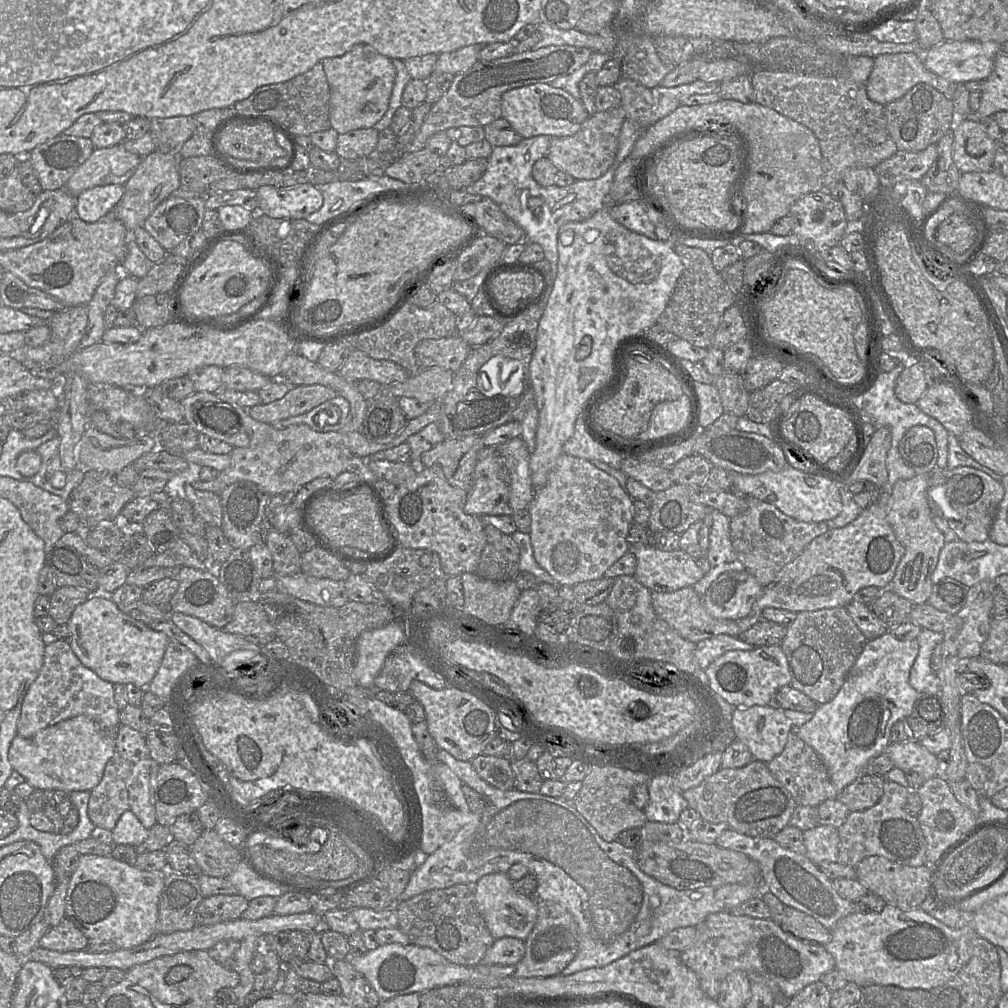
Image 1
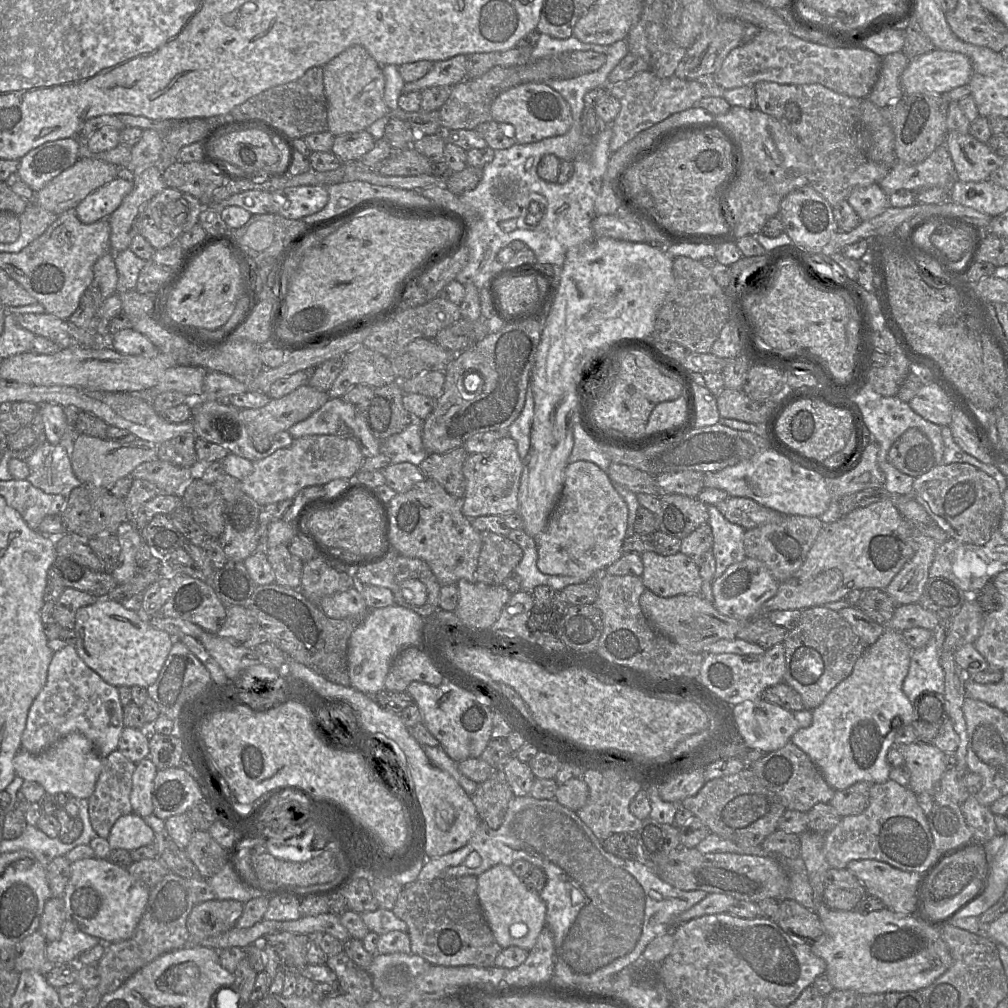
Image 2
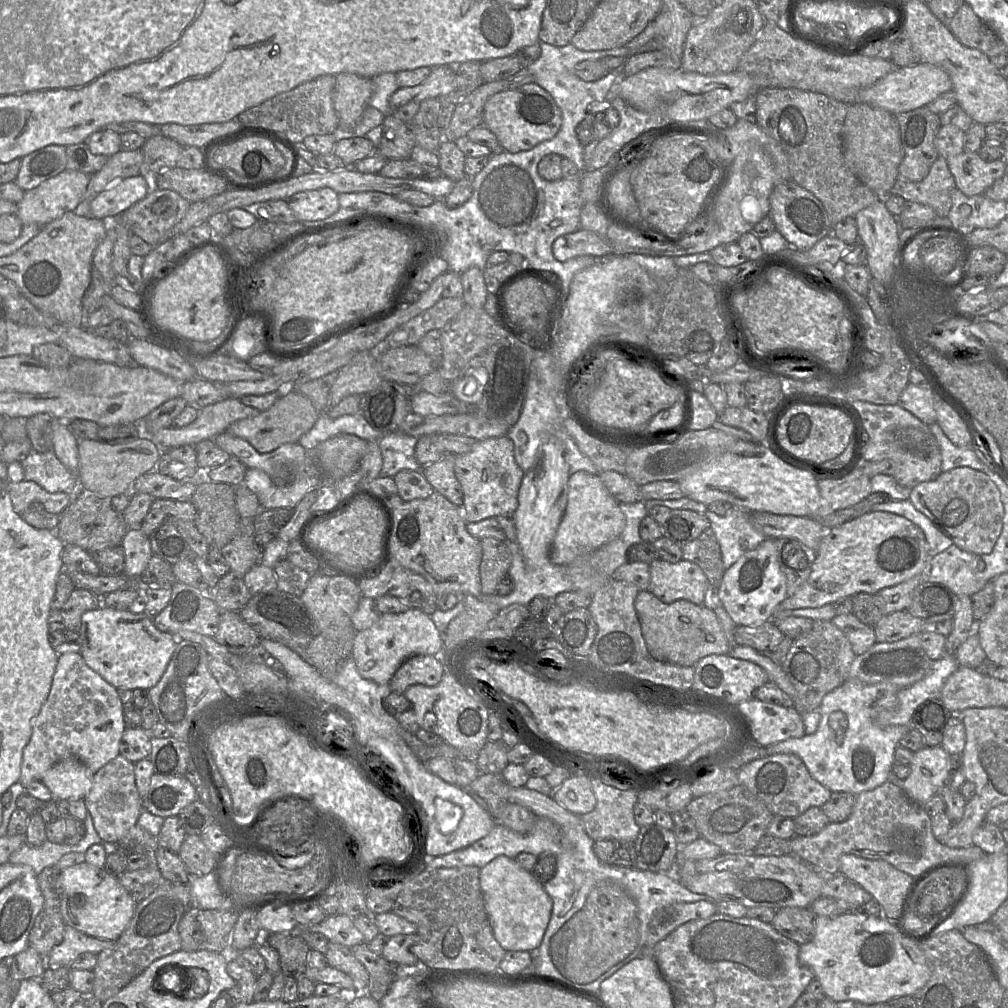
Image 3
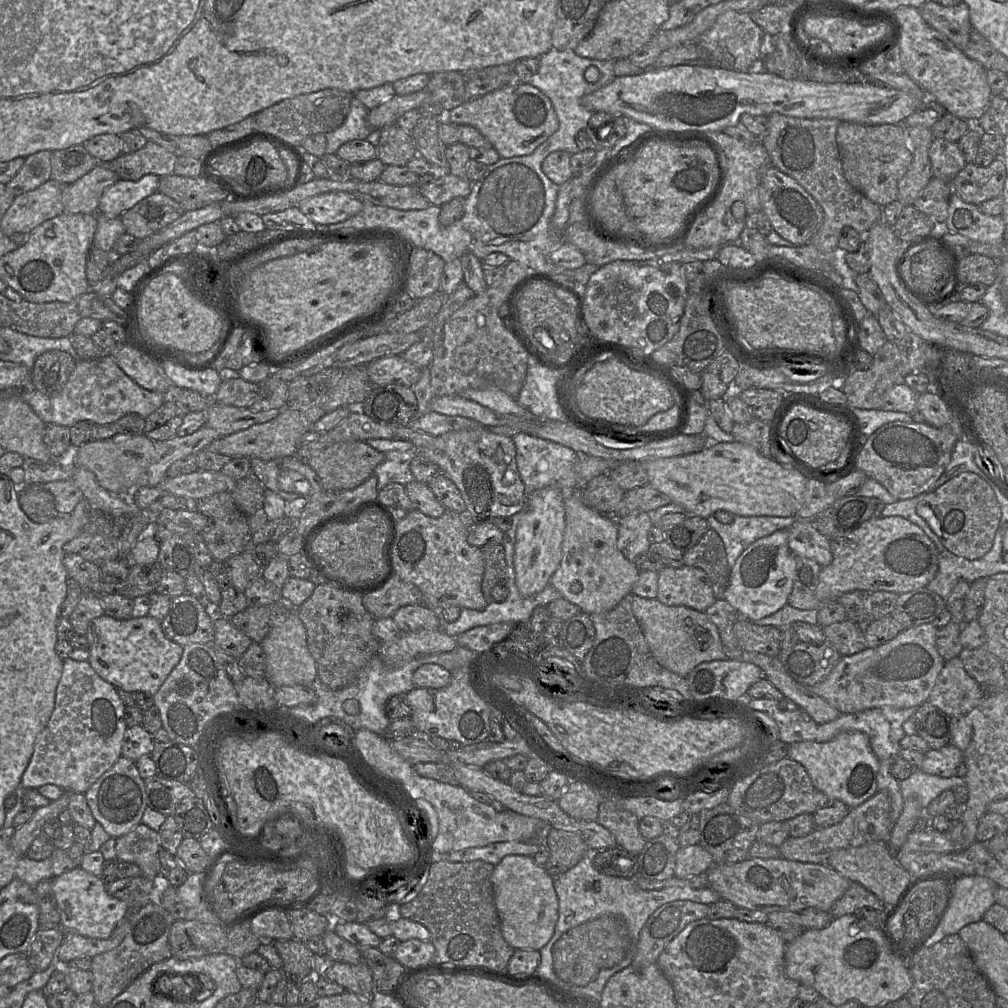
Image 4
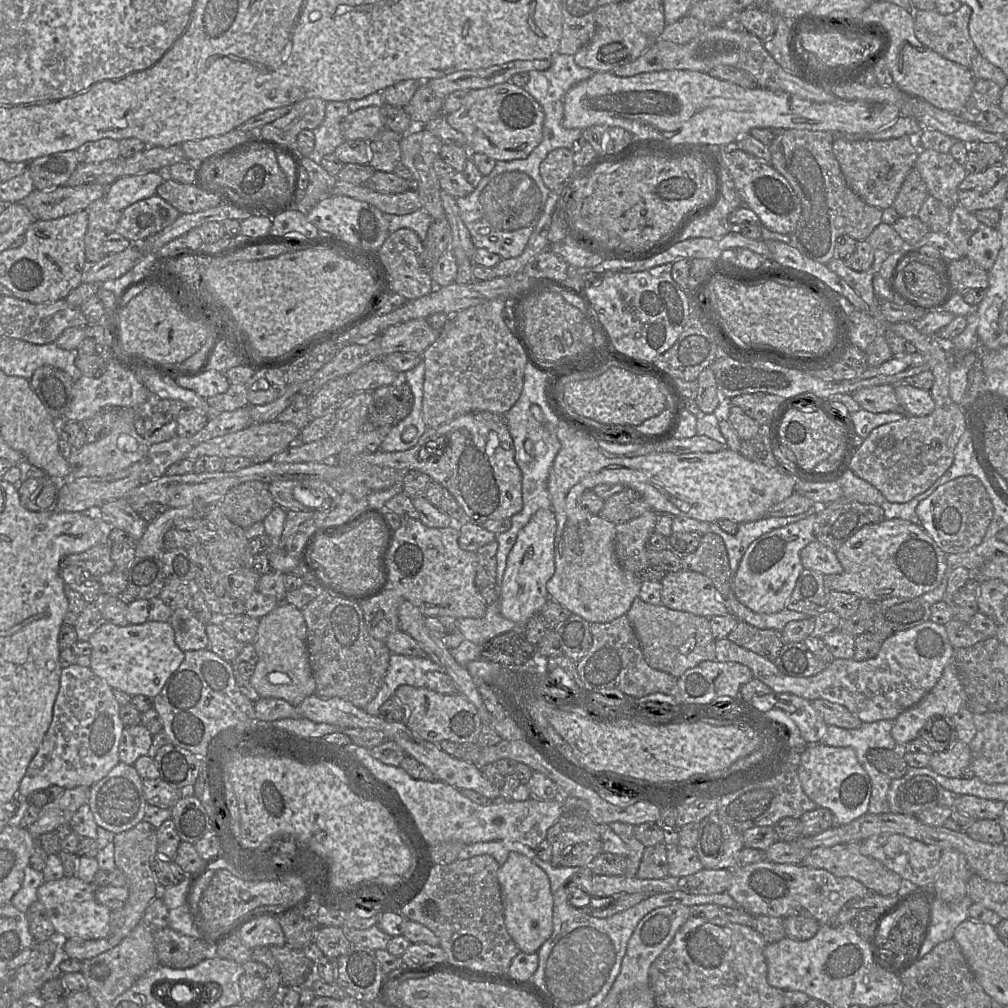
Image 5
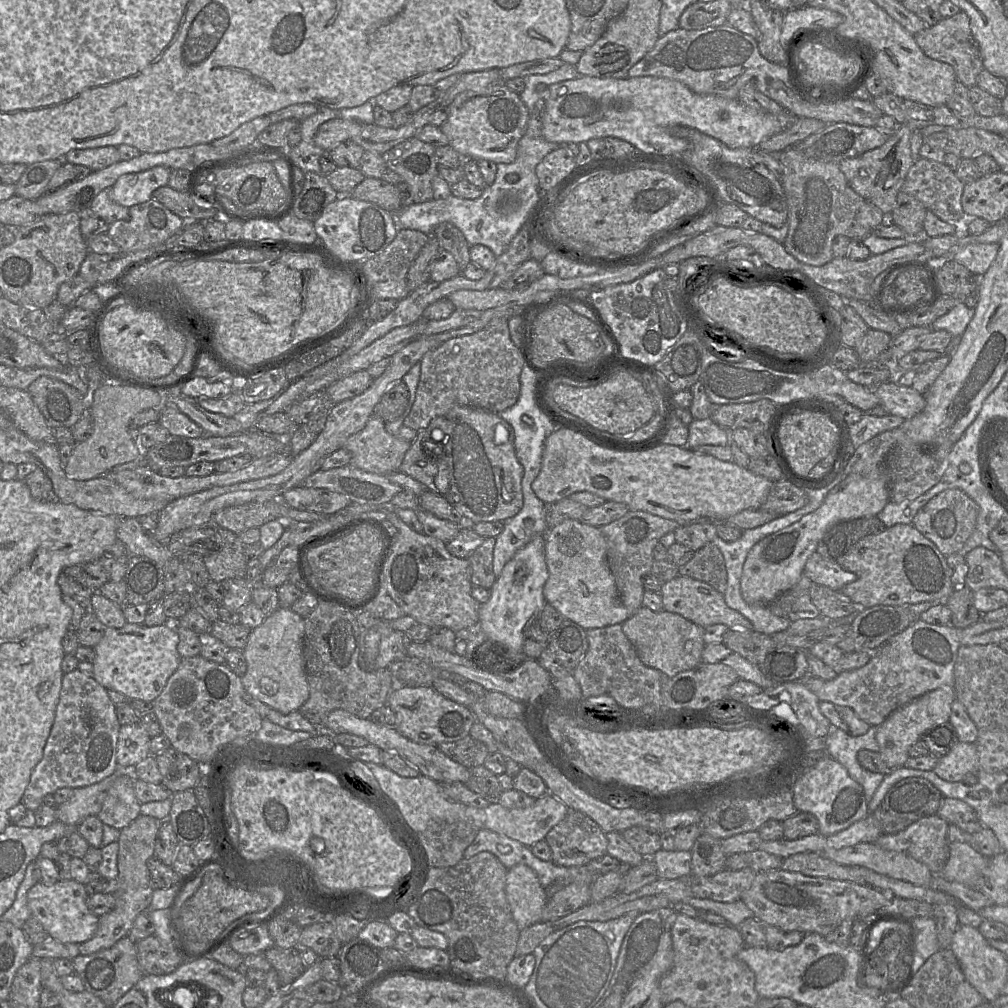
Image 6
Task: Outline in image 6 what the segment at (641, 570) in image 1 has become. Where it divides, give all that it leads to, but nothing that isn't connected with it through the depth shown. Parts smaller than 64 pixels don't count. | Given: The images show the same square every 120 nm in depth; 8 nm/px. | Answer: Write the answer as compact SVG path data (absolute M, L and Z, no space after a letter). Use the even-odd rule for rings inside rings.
M678 575L665 582L660 590L663 609L675 613L703 628L714 624L724 624L729 629L754 630L751 622L742 614L728 607L724 594L716 591L709 584L688 576Z

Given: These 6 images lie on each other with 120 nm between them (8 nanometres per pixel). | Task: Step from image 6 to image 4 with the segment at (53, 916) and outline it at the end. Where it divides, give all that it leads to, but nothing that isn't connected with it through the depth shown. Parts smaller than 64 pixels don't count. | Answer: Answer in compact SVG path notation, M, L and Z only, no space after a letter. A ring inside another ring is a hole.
M80 866L51 880L60 915L60 926L64 931L75 931L93 939L107 939L128 912L124 901L107 892L106 883L101 877L85 871Z

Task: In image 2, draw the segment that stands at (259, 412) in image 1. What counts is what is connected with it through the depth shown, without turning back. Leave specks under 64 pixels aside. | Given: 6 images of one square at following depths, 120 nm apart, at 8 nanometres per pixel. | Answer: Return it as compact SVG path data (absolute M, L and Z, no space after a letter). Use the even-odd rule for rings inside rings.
M304 384L288 395L278 399L271 399L264 407L257 409L241 409L240 418L243 421L255 449L259 452L263 452L269 449L276 434L282 431L288 431L294 424L307 419L323 406L328 399L328 392Z

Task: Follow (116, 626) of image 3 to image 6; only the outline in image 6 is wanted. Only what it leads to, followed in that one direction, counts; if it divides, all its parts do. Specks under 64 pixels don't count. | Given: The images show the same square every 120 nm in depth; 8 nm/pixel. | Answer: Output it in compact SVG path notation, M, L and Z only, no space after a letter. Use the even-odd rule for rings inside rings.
M169 621L152 627L128 622L121 628L106 627L100 642L93 648L92 677L107 690L120 692L129 700L153 702L181 662L178 643L178 633Z

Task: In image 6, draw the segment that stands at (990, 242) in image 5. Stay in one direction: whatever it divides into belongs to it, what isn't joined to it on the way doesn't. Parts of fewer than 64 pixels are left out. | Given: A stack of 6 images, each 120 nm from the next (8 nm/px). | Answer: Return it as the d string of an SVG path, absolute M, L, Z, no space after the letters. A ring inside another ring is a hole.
M970 243L965 246L958 246L951 258L965 266L977 276L982 276L989 269L999 251L998 243Z

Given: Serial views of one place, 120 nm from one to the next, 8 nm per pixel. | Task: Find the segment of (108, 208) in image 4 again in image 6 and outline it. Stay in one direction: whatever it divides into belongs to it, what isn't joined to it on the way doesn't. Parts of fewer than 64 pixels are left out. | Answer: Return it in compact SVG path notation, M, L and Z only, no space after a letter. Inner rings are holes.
M156 166L142 172L124 174L111 187L112 200L128 208L147 202L153 198L155 190L168 186L172 170Z

